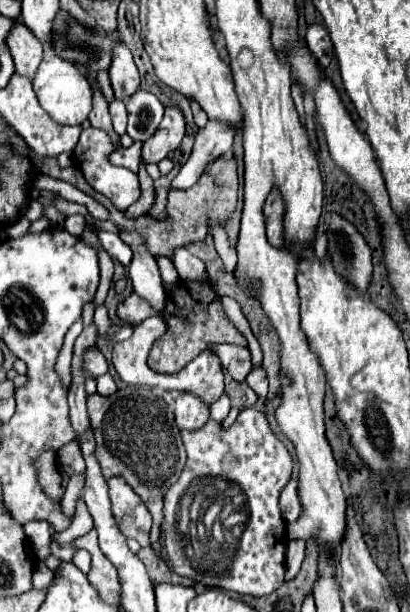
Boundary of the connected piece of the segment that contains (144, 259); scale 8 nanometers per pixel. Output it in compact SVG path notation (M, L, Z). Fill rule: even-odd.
M121 231L121 239L133 249L133 261L129 265L129 277L133 283L133 291L149 301L153 309L161 311L165 305L165 289L161 285L159 269L153 259L153 255L145 249L141 235L137 233L125 233Z

